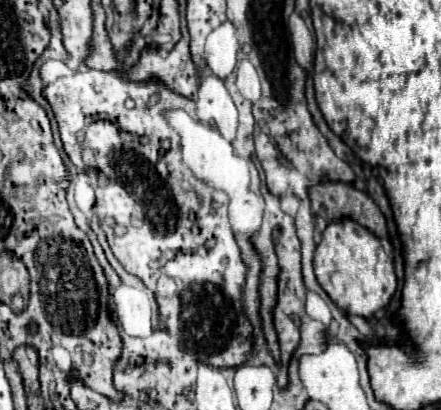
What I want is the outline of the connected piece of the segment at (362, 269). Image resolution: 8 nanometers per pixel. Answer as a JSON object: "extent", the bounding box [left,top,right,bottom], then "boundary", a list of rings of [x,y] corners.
{"extent":[314,220,398,320],"boundary":[[[340,220],[326,226],[314,254],[314,272],[320,286],[342,312],[366,320],[370,320],[374,312],[384,310],[398,288],[394,264],[386,256],[380,240],[354,220]]]}

